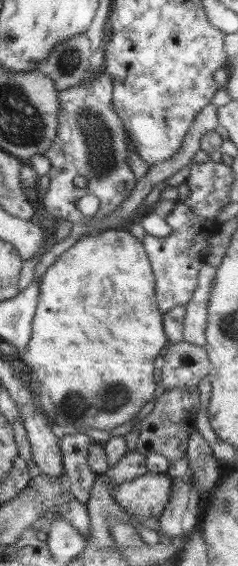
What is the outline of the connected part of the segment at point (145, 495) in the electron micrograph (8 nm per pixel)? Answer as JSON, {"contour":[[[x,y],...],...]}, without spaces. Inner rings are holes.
{"contour":[[[147,471],[143,476],[114,485],[111,493],[130,516],[159,519],[168,504],[172,485],[168,474]]]}

